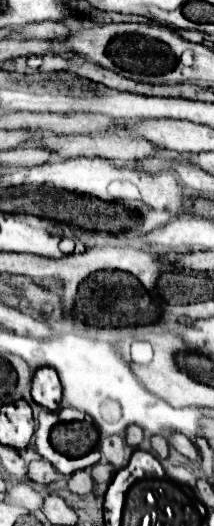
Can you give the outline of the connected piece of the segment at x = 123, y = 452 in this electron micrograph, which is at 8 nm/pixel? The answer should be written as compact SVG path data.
M108 436L100 442L100 452L106 456L106 460L114 466L114 468L124 468L124 464L128 464L133 449L126 444L124 438L120 436Z

